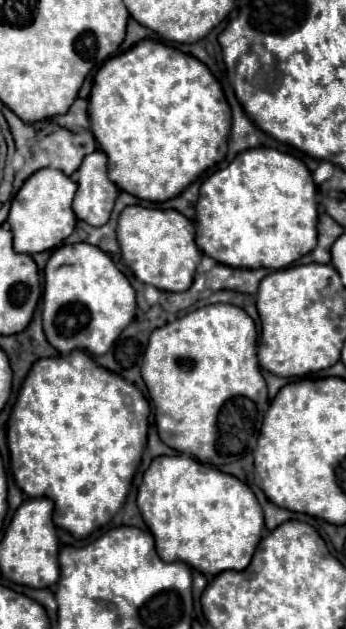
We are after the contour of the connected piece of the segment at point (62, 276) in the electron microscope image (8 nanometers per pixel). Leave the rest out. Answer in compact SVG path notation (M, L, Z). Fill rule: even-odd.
M88 243L62 245L50 255L44 267L42 321L44 335L58 353L66 355L74 349L86 349L92 355L104 355L134 319L134 311L134 287L98 247Z

